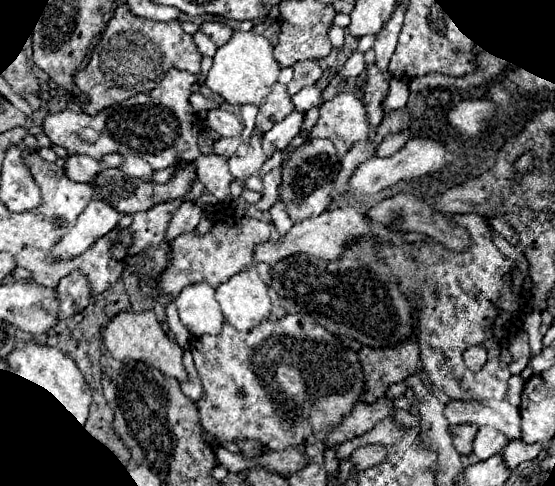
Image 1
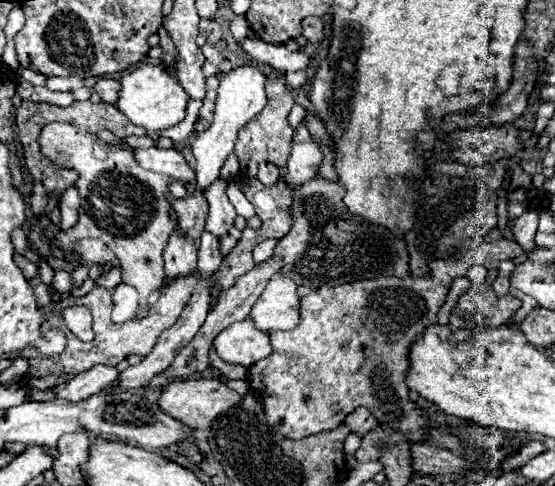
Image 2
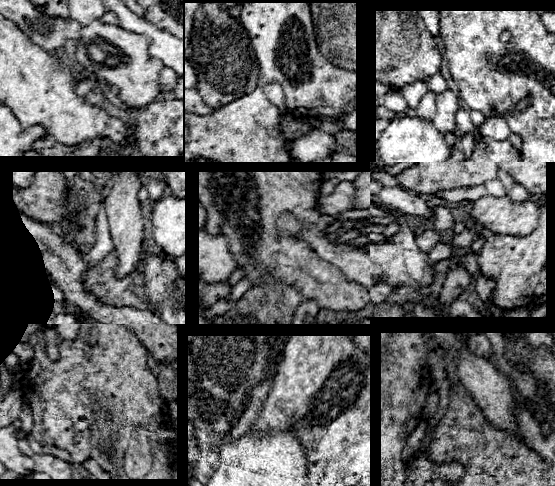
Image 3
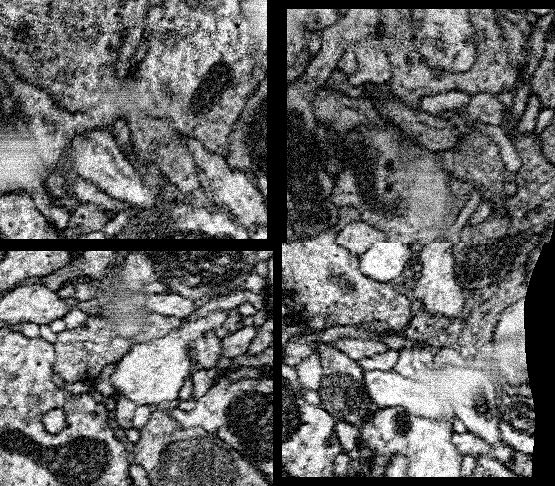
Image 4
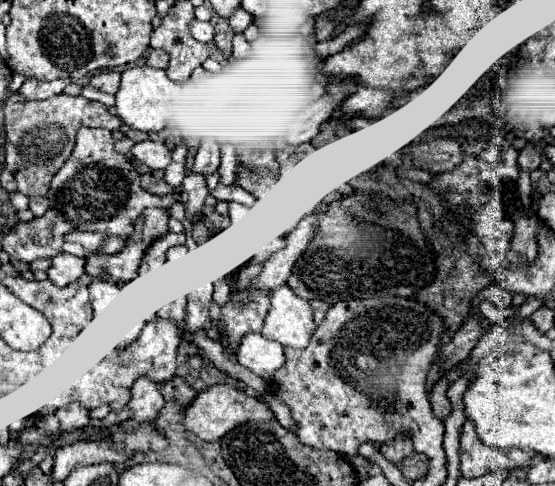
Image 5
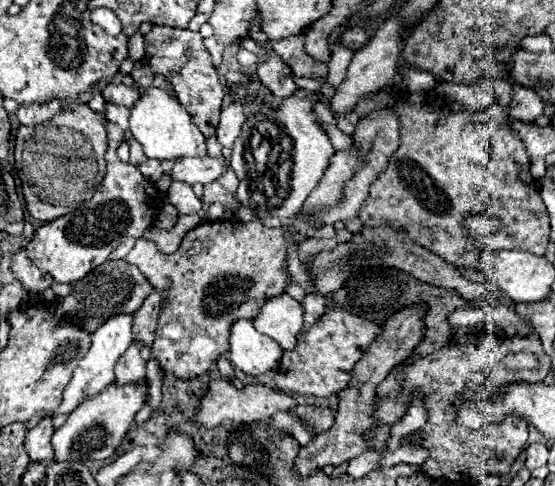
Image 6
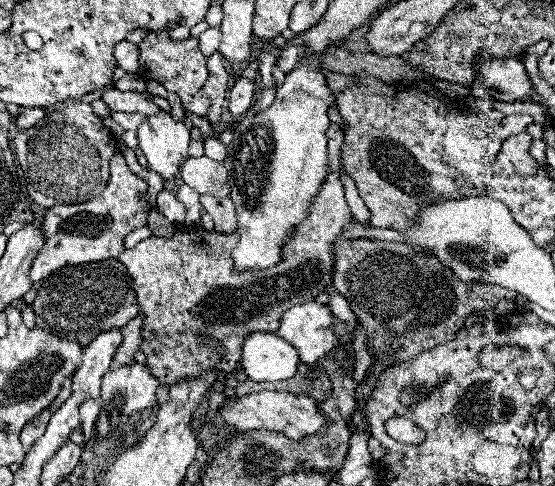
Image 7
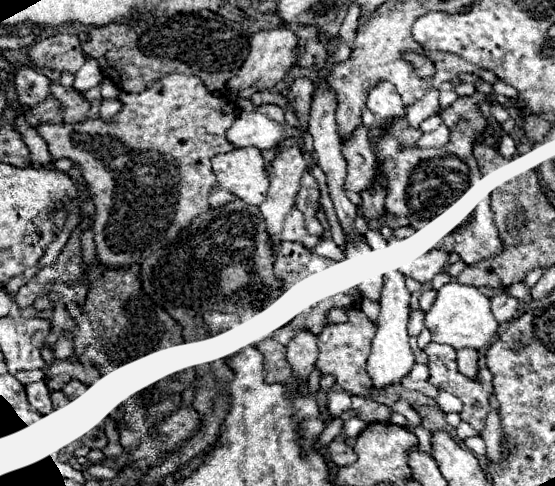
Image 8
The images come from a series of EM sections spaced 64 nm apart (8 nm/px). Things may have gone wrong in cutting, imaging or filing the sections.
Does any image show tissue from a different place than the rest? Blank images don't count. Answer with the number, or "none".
none

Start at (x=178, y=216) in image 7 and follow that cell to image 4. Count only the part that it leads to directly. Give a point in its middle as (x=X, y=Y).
(x=234, y=345)

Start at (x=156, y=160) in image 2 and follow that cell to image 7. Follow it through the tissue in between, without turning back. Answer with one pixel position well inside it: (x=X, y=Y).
(x=205, y=176)

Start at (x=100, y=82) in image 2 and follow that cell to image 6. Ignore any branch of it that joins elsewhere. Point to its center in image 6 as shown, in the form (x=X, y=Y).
(x=121, y=95)

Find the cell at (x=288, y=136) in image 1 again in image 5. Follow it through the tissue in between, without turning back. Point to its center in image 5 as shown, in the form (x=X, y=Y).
(x=206, y=162)

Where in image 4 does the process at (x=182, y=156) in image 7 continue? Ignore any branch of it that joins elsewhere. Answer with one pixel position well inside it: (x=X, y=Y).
(x=153, y=371)

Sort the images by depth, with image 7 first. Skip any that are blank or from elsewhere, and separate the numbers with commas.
7, 3, 6, 4, 1, 5, 8, 2

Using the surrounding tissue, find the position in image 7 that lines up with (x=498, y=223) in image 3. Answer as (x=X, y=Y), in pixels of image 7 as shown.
(x=243, y=26)

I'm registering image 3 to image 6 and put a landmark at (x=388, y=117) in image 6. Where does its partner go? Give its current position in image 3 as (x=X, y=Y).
(x=402, y=363)

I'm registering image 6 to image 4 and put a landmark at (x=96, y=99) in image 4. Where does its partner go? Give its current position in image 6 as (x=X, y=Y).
(x=420, y=68)

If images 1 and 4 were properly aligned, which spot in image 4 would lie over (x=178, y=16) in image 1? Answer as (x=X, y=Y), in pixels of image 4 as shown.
(x=128, y=457)

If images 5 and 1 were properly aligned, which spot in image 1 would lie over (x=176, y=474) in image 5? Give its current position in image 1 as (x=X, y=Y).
(x=66, y=366)

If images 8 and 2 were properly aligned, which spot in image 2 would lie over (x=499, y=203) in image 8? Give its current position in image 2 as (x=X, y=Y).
(x=66, y=173)

